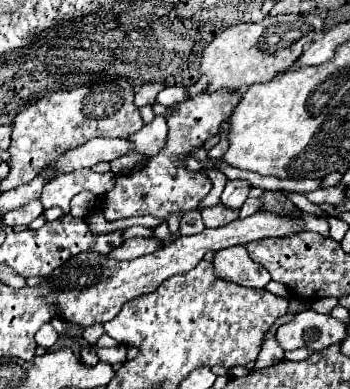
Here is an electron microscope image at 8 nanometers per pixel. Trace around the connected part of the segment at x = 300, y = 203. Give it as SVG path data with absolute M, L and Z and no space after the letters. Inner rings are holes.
M283 191L283 193L285 193L285 196L289 198L297 206L297 208L301 209L302 211L316 214L320 214L322 212L319 206L311 203L303 194L285 191Z

